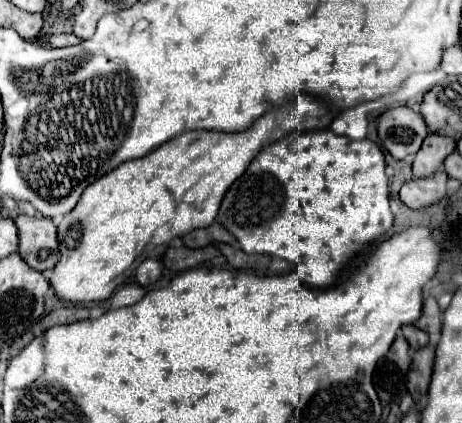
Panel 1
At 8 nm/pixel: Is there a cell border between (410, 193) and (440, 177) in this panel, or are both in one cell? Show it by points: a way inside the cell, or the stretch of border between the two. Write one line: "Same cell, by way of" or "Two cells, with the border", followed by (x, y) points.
Same cell, by way of (429, 194)

